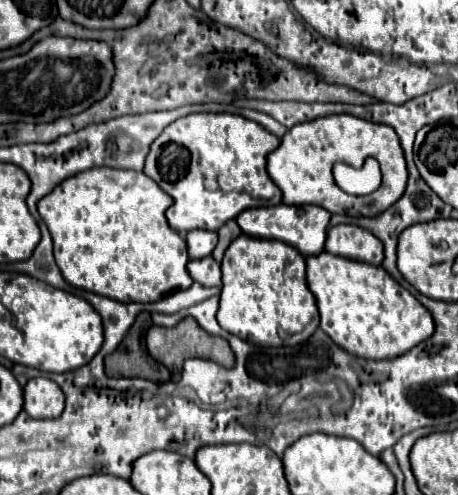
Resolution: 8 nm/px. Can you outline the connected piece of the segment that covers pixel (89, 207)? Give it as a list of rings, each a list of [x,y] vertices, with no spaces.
[[[105,167],[67,177],[37,203],[39,215],[53,237],[55,261],[65,281],[77,289],[107,295],[119,303],[151,303],[167,297],[173,291],[191,287],[193,279],[187,271],[187,243],[183,235],[173,231],[165,219],[165,211],[171,205],[173,199],[143,171]]]

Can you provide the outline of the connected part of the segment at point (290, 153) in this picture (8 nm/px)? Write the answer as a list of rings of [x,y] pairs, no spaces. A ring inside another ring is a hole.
[[[327,115],[291,127],[281,139],[279,149],[269,155],[267,171],[283,191],[283,203],[315,203],[329,213],[339,215],[375,217],[395,203],[405,193],[407,185],[407,165],[397,133],[389,125],[363,121],[351,115]],[[367,157],[377,159],[381,165],[381,187],[371,195],[345,195],[339,191],[339,185],[333,179],[333,165],[339,161],[361,165]]]

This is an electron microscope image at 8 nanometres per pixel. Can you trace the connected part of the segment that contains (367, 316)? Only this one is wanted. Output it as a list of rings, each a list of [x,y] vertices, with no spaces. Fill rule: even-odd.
[[[323,251],[307,257],[307,285],[317,299],[321,329],[351,355],[391,359],[429,339],[435,331],[431,313],[383,267]]]

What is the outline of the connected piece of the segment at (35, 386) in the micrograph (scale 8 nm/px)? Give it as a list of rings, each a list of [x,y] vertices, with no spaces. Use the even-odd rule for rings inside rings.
[[[45,377],[29,379],[23,389],[23,409],[35,419],[53,419],[63,413],[65,395],[59,385]]]

